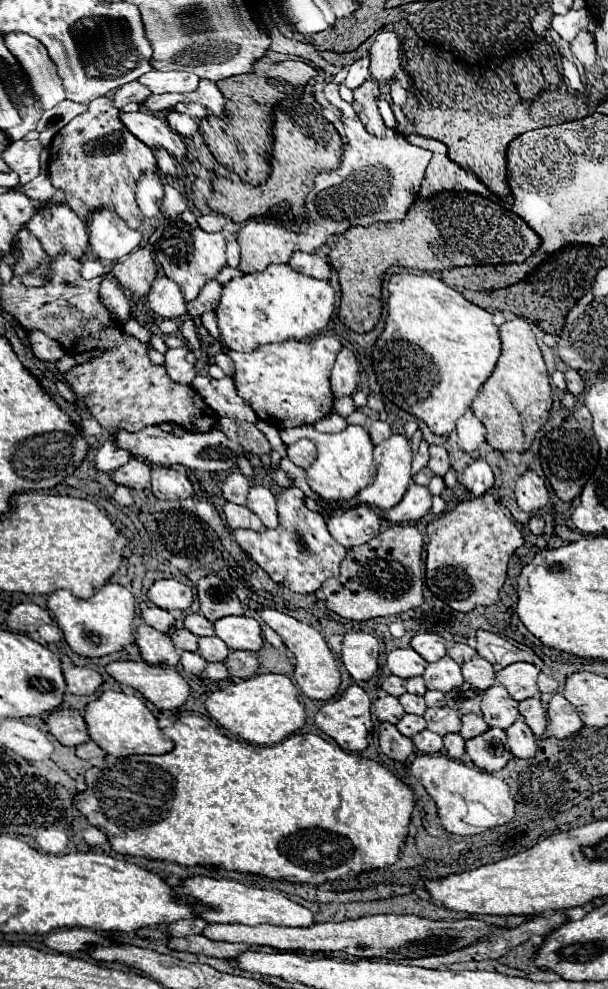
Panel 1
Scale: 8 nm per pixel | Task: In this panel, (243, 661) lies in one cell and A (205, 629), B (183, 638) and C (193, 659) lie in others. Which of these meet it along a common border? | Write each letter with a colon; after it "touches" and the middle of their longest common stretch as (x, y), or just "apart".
A: apart
B: apart
C: apart

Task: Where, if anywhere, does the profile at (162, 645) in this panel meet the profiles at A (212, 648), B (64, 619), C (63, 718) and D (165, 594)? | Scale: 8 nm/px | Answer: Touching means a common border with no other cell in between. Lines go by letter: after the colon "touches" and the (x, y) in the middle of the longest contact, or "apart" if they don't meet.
A: apart
B: touches (133, 632)
C: apart
D: apart

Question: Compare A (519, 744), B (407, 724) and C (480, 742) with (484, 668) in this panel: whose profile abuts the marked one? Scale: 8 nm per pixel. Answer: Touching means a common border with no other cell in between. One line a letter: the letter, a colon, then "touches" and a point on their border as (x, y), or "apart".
A: apart
B: apart
C: apart

